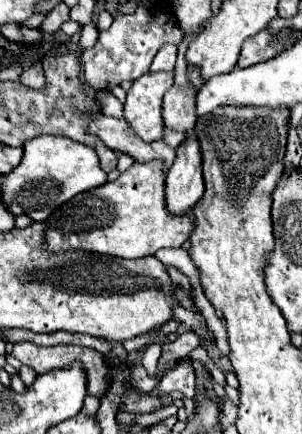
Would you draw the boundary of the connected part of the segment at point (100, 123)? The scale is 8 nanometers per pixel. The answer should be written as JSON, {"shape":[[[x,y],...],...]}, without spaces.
{"shape":[[[101,112],[89,116],[89,132],[93,132],[93,136],[101,138],[105,142],[105,146],[109,146],[111,150],[129,154],[137,162],[149,162],[149,160],[159,158],[159,160],[163,160],[163,166],[167,170],[175,160],[175,150],[165,146],[161,140],[149,142],[149,144],[141,142],[141,138],[137,138],[137,134],[133,134],[133,130],[129,130],[129,124],[125,120],[105,116]]]}

